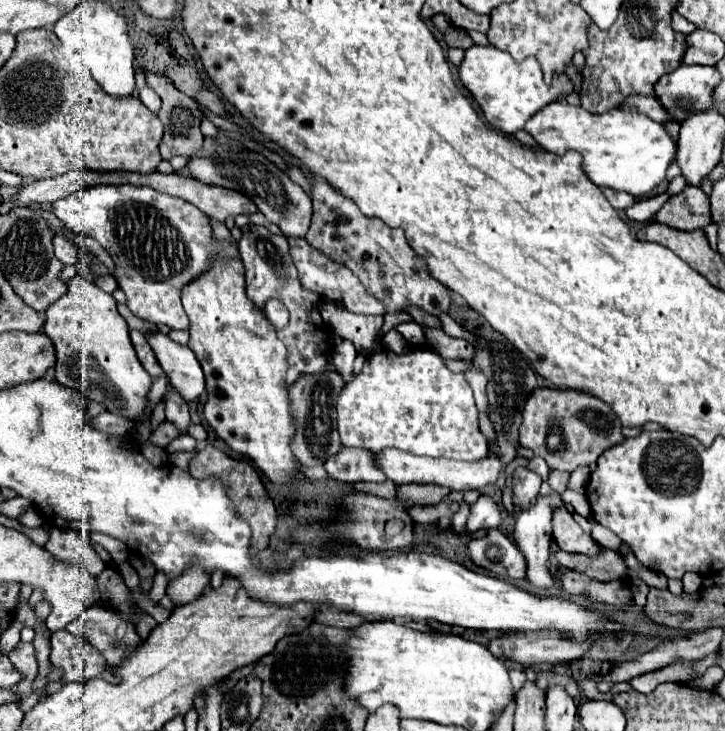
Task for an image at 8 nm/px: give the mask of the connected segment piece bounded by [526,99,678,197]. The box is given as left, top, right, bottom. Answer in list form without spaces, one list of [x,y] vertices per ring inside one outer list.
[[[564,99],[538,111],[528,121],[526,131],[540,143],[540,147],[552,153],[578,151],[584,159],[584,171],[598,187],[612,187],[634,197],[648,195],[666,181],[666,169],[676,161],[678,149],[678,143],[664,129],[664,123],[658,123],[636,109],[626,111],[614,107],[606,113],[590,113]]]

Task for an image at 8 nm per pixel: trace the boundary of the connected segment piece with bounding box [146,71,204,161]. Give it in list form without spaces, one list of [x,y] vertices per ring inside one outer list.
[[[146,71],[146,83],[148,87],[152,87],[160,99],[162,99],[162,109],[158,113],[162,125],[164,125],[164,139],[162,139],[162,147],[160,147],[160,155],[162,159],[172,159],[174,155],[182,155],[182,157],[192,157],[200,147],[202,147],[202,133],[200,133],[200,121],[202,121],[202,111],[196,103],[196,99],[188,97],[186,93],[182,93],[180,89],[176,89],[176,85],[166,77],[166,75],[158,75],[152,71]]]

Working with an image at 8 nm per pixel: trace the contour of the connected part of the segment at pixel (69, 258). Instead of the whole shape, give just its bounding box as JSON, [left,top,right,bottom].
[54,235,80,265]

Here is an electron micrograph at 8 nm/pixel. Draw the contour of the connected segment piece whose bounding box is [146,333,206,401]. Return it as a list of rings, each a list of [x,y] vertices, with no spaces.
[[[162,333],[146,335],[146,339],[152,345],[156,359],[168,375],[170,383],[180,391],[180,395],[184,395],[186,401],[198,399],[206,391],[206,383],[202,367],[192,349],[174,343],[168,335]]]

